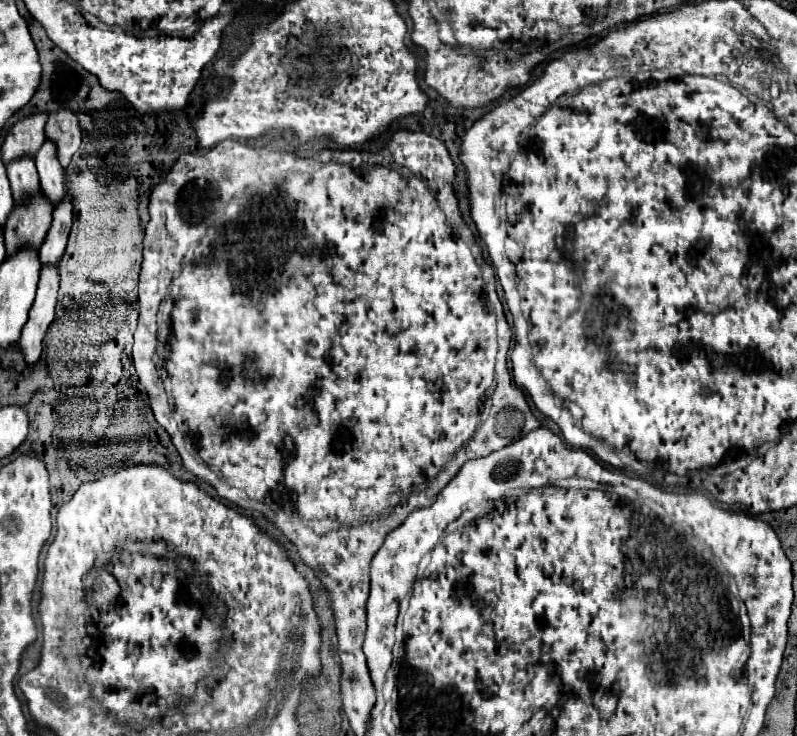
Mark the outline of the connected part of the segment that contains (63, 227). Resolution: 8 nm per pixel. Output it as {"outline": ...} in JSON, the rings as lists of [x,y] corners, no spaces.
{"outline":[[[67,195],[65,201],[61,201],[63,205],[53,209],[53,223],[51,229],[39,249],[39,263],[43,265],[53,265],[59,263],[65,255],[65,245],[67,245],[67,237],[69,237],[69,229],[71,229],[71,197]]]}

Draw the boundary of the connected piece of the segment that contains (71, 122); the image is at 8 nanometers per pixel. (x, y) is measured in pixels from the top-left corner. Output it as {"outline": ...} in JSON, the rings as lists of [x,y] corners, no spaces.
{"outline":[[[61,109],[49,115],[47,125],[45,125],[45,135],[51,143],[57,147],[57,159],[63,169],[71,163],[71,157],[81,145],[81,129],[79,129],[79,119],[77,113],[69,109]]]}

